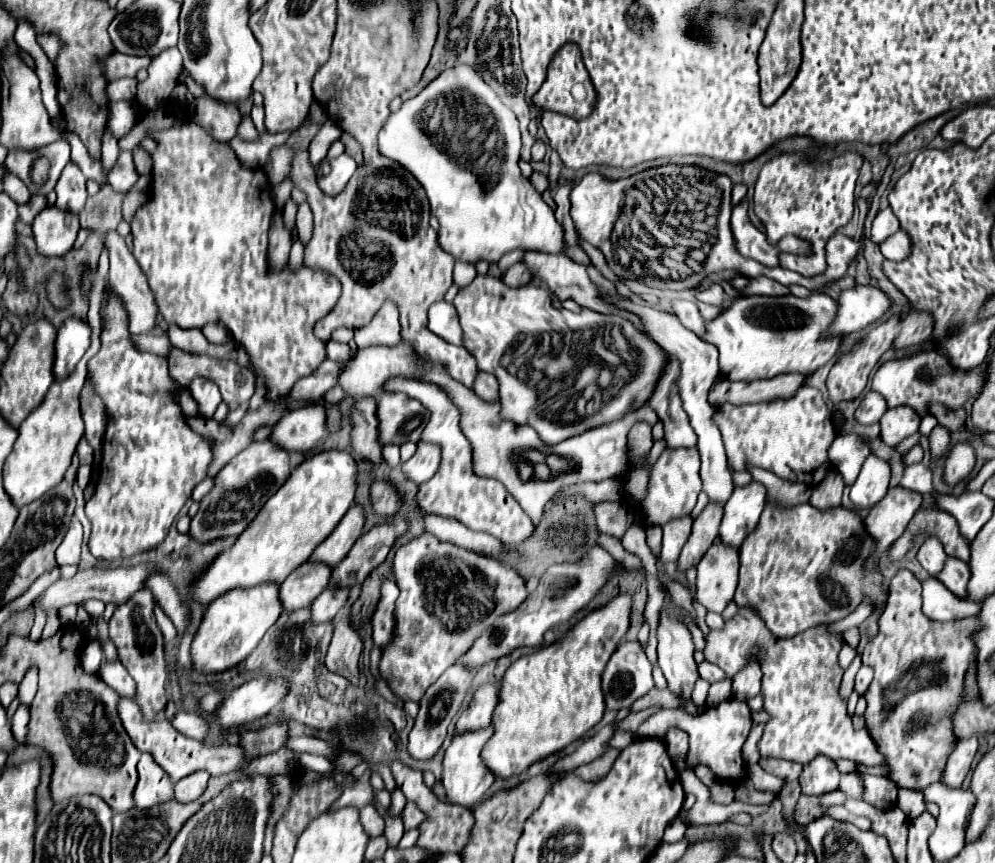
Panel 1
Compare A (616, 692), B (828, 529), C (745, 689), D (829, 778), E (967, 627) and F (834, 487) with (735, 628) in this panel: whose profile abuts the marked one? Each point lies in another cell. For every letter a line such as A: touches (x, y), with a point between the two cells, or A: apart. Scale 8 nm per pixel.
A: apart
B: touches (771, 631)
C: touches (759, 668)
D: touches (820, 756)
E: touches (873, 742)
F: apart

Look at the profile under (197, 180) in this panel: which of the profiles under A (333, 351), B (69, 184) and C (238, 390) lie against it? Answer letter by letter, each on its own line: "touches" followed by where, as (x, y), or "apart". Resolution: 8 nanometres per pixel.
A: touches (325, 350)
B: apart
C: touches (252, 373)

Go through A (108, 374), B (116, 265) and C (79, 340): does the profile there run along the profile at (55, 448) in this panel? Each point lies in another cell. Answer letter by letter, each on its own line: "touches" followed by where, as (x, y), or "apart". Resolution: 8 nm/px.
A: touches (94, 354)
B: touches (108, 266)
C: touches (83, 354)

